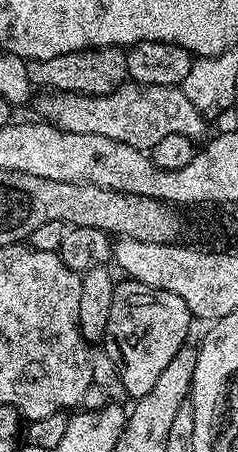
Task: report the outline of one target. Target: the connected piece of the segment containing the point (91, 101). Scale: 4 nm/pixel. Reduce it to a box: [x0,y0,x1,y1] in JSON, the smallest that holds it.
[35,82,206,150]

